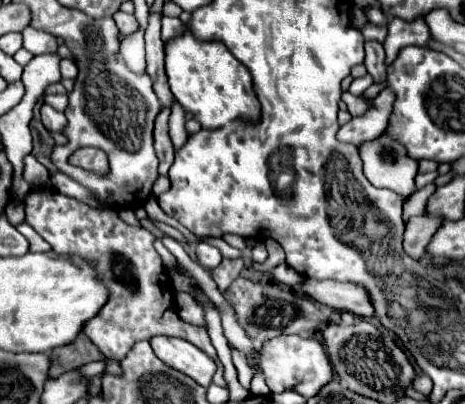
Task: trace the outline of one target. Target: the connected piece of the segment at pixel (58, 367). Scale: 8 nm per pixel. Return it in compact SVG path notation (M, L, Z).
M79 334L75 338L75 342L67 344L67 346L59 346L51 352L51 360L53 360L53 368L51 368L51 378L61 376L63 372L81 368L87 362L95 362L95 360L105 360L105 356L99 352L99 348L85 336Z

